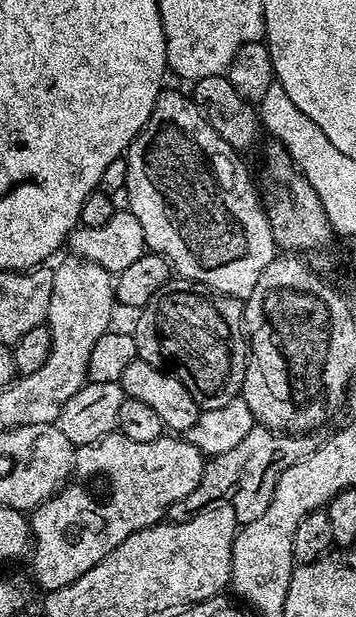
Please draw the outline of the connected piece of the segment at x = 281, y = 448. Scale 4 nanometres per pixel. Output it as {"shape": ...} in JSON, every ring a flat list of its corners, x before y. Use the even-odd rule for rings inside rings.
{"shape":[[255,425,248,437,244,437,244,441,236,445,236,449,228,449,228,453,215,455,207,462,200,477,200,485,196,485,196,489,192,489,188,497,176,501,176,505,170,507,169,518,173,522,182,523,211,503,229,501,234,504,239,524,256,521,256,517,261,517,264,509,268,509,274,486,276,481,280,481,284,469,288,469,288,465,296,465,296,461,314,450,315,440,310,439,313,438,299,437,294,433,275,433,268,427]]}

